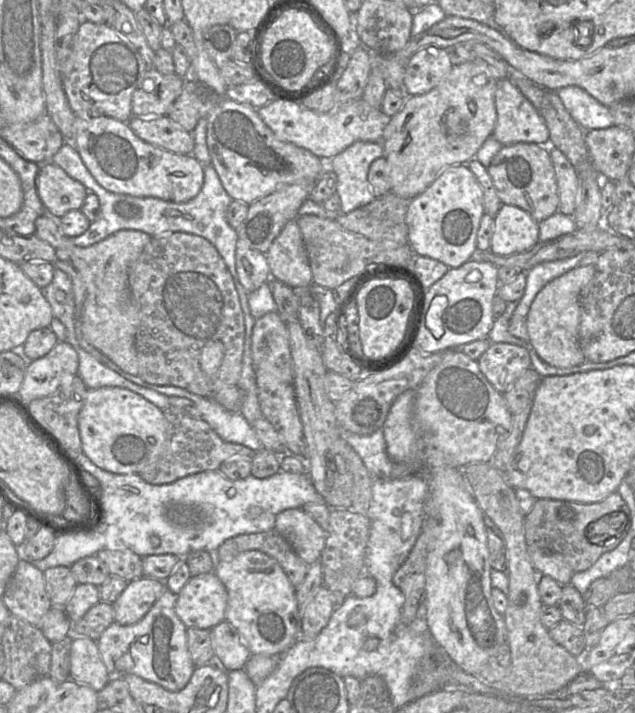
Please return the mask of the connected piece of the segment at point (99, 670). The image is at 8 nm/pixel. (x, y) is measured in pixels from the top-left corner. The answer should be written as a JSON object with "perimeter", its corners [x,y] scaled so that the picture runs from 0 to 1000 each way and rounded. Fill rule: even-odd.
{"perimeter":[[[117,893],[109,952],[134,959],[151,971],[172,957],[175,950],[157,920],[153,899],[137,893]]]}

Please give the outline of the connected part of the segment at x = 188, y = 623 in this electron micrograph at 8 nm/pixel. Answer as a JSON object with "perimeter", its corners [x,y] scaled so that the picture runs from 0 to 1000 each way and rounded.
{"perimeter":[[[335,802],[301,809],[279,833],[276,858],[294,881],[332,882],[356,864],[359,833]]]}

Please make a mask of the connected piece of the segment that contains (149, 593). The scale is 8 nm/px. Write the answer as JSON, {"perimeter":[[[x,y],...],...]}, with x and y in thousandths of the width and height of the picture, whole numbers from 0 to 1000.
{"perimeter":[[[220,809],[202,815],[198,825],[176,846],[180,871],[189,877],[219,872],[261,826],[260,815]]]}

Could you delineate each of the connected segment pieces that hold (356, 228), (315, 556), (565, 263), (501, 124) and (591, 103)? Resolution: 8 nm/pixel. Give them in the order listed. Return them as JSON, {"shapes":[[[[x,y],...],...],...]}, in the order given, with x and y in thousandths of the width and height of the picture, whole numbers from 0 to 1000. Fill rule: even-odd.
{"shapes":[[[[619,269],[589,279],[578,288],[529,304],[543,323],[587,337],[616,337],[644,342],[639,297],[644,281]]],[[[476,712],[441,718],[435,724],[433,743],[455,760],[483,792],[504,785],[515,749]]],[[[913,353],[898,362],[860,366],[833,379],[819,379],[828,380],[828,401],[808,440],[828,446],[846,411],[872,390],[906,376],[923,356],[924,353]]],[[[791,109],[783,114],[780,130],[780,153],[783,170],[775,192],[791,203],[814,201],[843,201],[865,203],[865,182],[850,157],[820,130],[805,111]]],[[[893,121],[876,128],[890,153],[921,185],[967,175],[961,153],[910,121]]]]}

